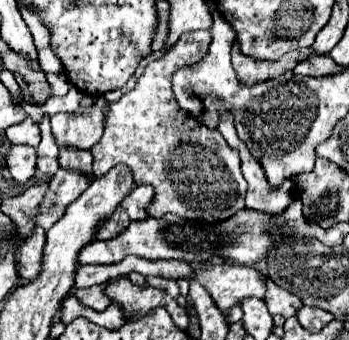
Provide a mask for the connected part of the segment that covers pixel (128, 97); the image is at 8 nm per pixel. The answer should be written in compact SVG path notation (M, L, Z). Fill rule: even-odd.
M208 31L184 33L164 57L148 63L132 91L124 93L118 101L106 103L104 135L100 143L90 149L96 177L108 173L116 163L122 163L134 173L136 185L148 183L154 187L156 195L148 207L152 217L174 213L184 219L224 221L244 207L248 185L240 171L238 153L228 147L218 131L208 129L194 117L186 117L188 113L178 109L170 87L174 69L200 61L208 51L208 43ZM174 185L180 191L174 191Z

